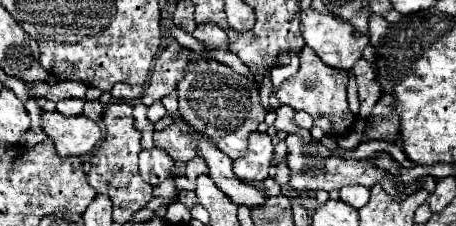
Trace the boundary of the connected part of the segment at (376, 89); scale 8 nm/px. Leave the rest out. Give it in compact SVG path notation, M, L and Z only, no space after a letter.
M358 60L358 64L354 64L352 68L352 74L356 76L356 84L358 84L360 118L366 120L380 98L380 84L376 82L376 74L366 60Z

